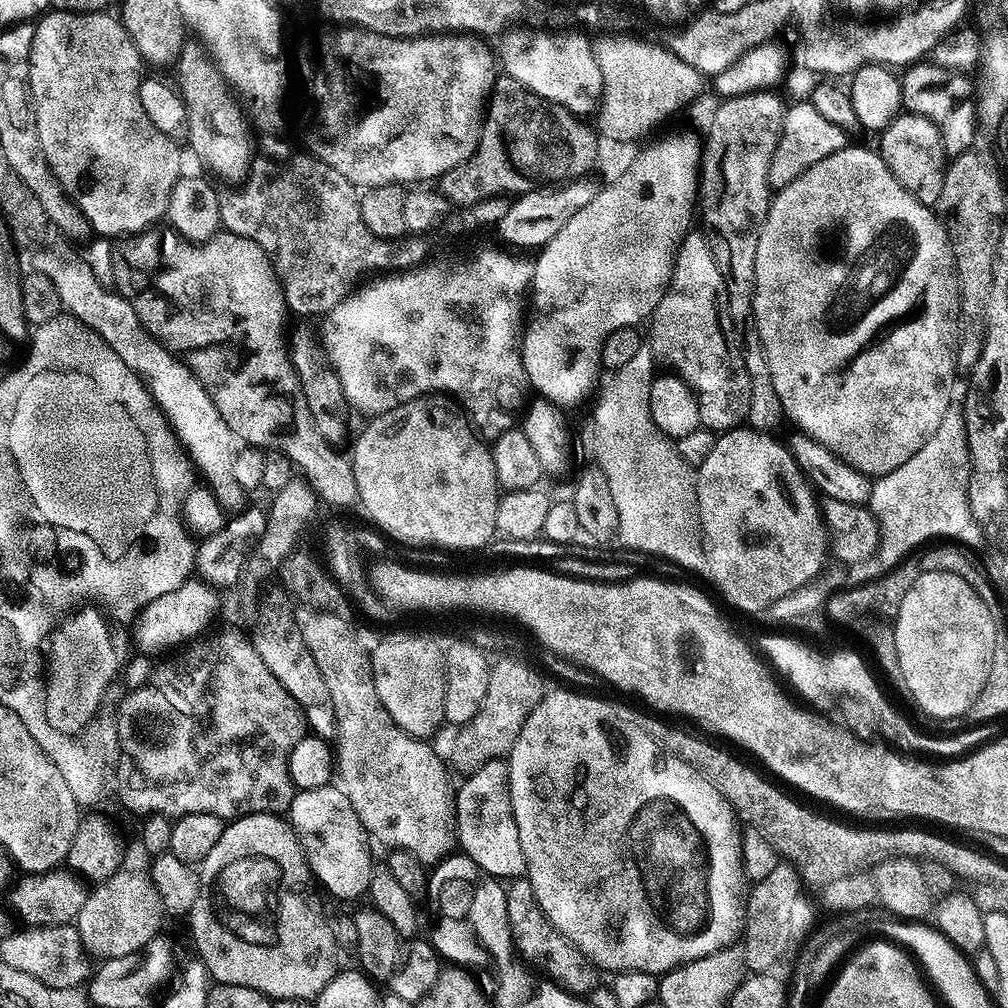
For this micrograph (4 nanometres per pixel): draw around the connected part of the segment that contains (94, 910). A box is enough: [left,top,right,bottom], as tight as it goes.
[74,842,166,962]

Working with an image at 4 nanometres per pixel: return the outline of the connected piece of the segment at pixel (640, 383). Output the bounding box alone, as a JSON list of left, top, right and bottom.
[594,347,704,568]

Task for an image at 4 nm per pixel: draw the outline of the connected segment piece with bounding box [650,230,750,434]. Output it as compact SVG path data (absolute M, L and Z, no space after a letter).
M689 231L680 243L676 263L672 266L672 279L664 297L658 302L655 312L650 317L650 348L655 359L659 363L661 360L668 367L665 369L671 370L688 384L698 402L701 425L709 432L717 434L741 427L747 421L750 410L750 374L746 374L744 354L740 351L739 344L730 338L726 331L726 324L722 319L722 313L726 308L723 298L722 274L718 270L718 262L714 262L714 254L710 254L708 239L704 237L703 231Z

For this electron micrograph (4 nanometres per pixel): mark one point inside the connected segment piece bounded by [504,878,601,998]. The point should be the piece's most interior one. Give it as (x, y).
(543, 949)

